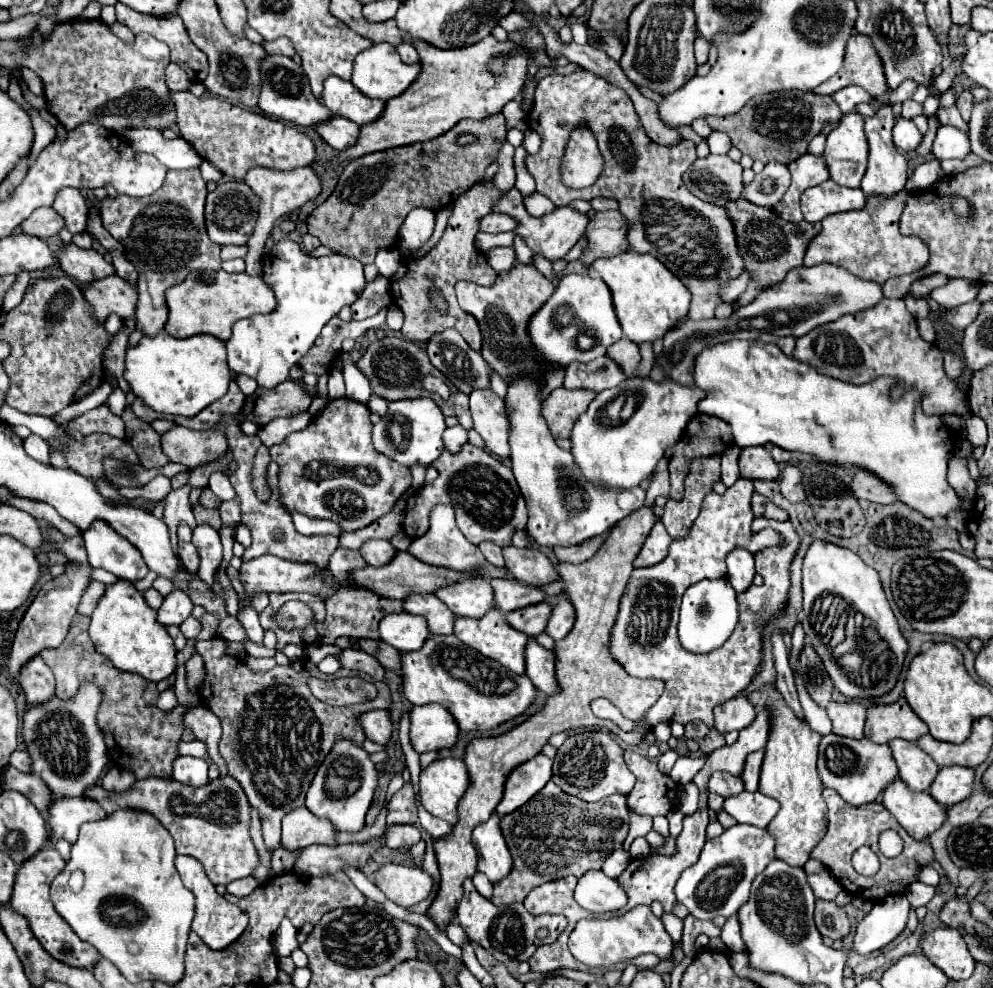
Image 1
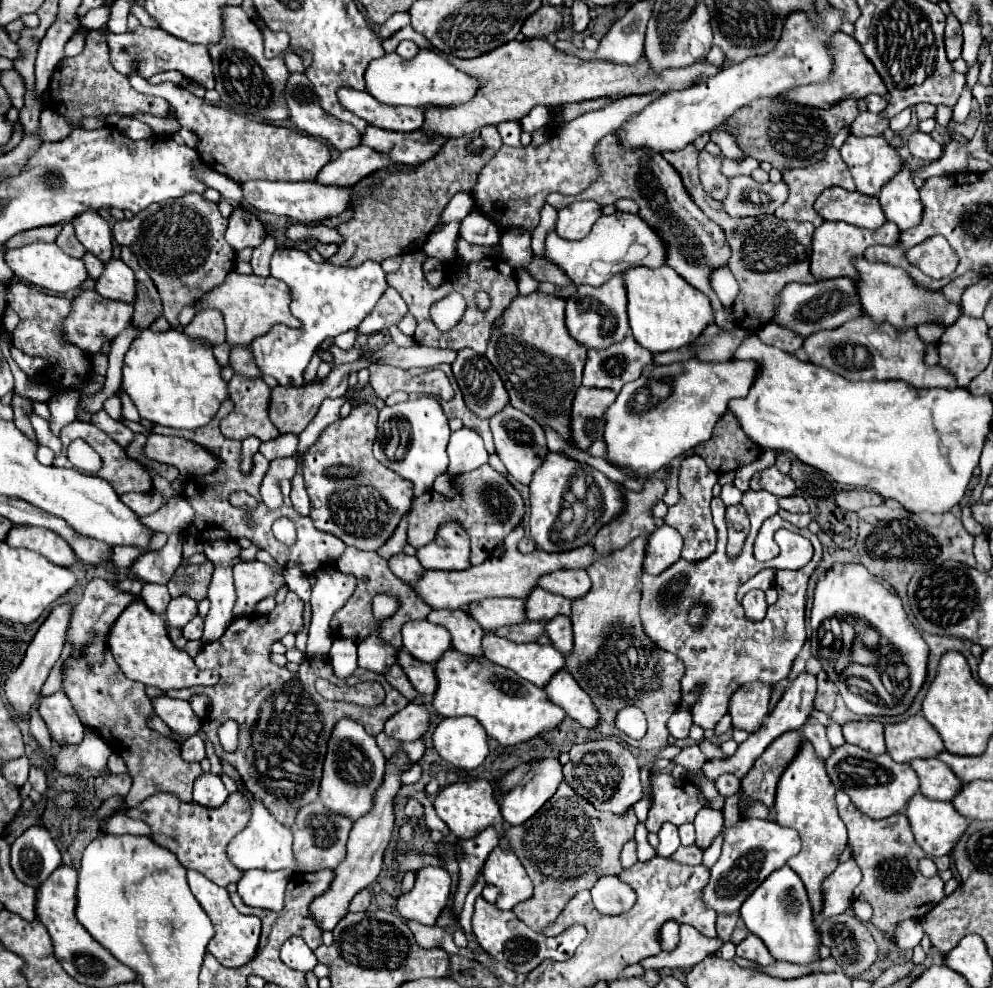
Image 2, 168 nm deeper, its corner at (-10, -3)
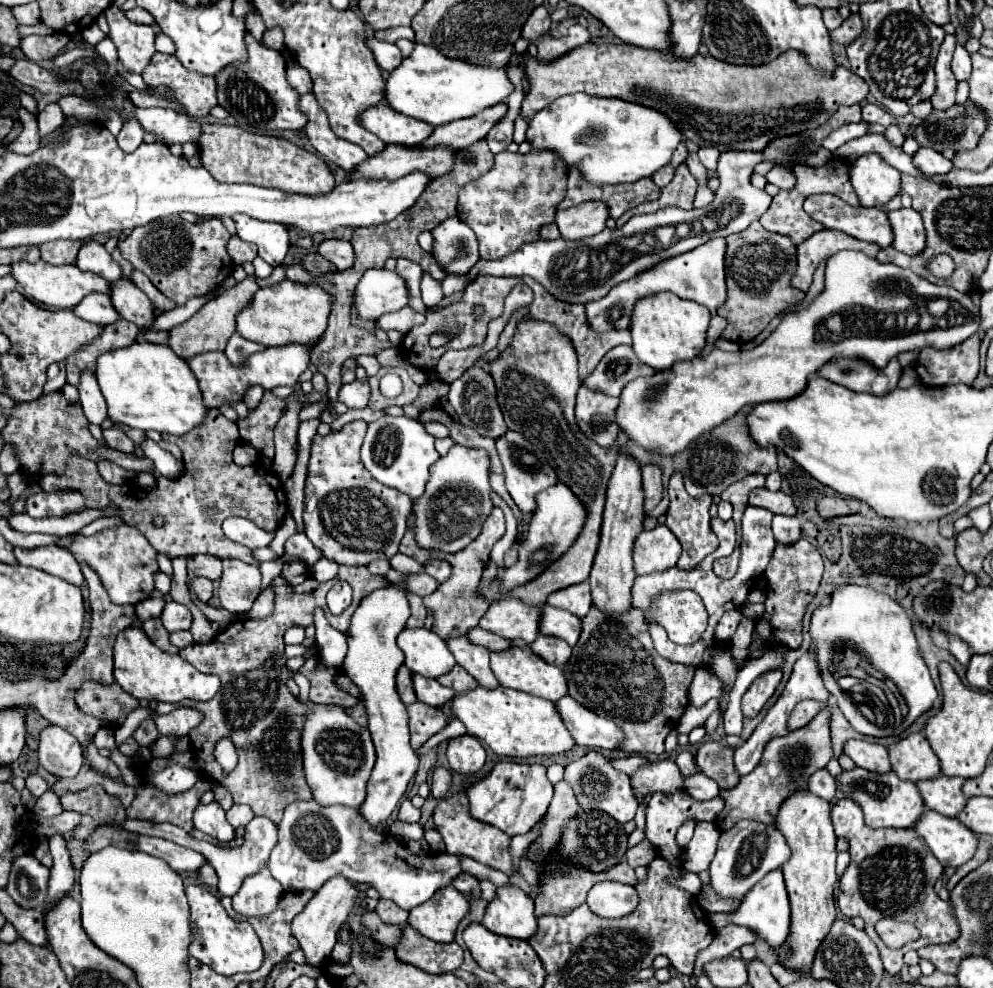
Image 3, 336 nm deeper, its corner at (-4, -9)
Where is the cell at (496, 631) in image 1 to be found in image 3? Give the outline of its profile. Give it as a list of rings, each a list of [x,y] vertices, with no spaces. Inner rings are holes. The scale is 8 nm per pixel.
[[[514,646],[514,648],[502,650],[502,652],[490,652],[490,668],[502,686],[508,686],[508,688],[532,694],[532,696],[540,696],[540,698],[546,698],[552,702],[556,698],[562,698],[568,690],[562,670],[544,662],[540,656],[532,654],[530,648],[516,648]]]

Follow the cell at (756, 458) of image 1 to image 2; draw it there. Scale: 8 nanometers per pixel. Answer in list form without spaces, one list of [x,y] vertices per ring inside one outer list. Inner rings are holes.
[[[776,466],[758,472],[758,476],[752,478],[750,488],[752,488],[752,490],[768,490],[770,494],[774,494],[774,496],[778,496],[778,498],[792,496],[794,490],[796,490],[794,480],[792,480],[790,476],[784,476],[782,472],[778,472]]]

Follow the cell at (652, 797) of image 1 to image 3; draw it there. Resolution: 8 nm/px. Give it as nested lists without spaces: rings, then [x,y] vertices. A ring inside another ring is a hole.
[[[678,790],[674,794],[652,794],[646,806],[646,838],[654,844],[658,856],[668,858],[674,866],[680,866],[682,864],[680,848],[676,846],[676,840],[674,840],[678,828],[688,820],[714,820],[722,812],[722,808],[724,808],[722,796],[702,802],[692,798],[686,790]]]

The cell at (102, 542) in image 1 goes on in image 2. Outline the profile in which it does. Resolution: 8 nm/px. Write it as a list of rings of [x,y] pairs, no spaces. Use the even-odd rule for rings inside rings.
[[[168,534],[166,546],[162,550],[146,552],[134,562],[134,566],[132,566],[134,576],[144,582],[168,584],[174,570],[182,562],[182,546],[182,534]]]

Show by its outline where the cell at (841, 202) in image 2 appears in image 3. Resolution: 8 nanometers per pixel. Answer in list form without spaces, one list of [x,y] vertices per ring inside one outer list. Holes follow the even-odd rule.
[[[816,194],[816,196],[810,196],[806,202],[804,202],[804,210],[806,214],[820,222],[824,228],[834,228],[834,230],[840,230],[840,232],[846,232],[858,240],[868,240],[868,242],[874,242],[878,244],[880,248],[886,248],[892,244],[892,228],[890,228],[890,222],[886,218],[886,214],[880,210],[880,208],[864,208],[864,206],[848,206],[842,198],[834,196],[834,194]]]

